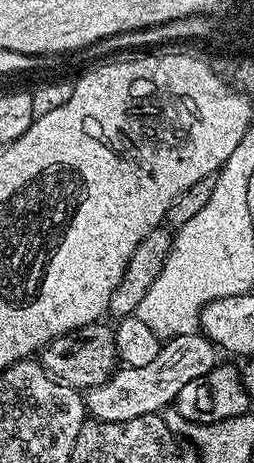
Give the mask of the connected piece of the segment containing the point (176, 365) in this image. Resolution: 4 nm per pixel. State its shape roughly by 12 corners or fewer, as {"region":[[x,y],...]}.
{"region":[[202,334],[171,337],[147,366],[87,389],[87,415],[163,413],[217,367]]}

